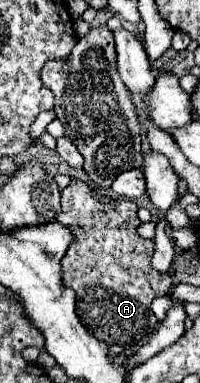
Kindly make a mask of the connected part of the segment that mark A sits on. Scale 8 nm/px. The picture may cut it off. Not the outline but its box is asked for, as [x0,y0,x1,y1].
[57,179,173,357]

